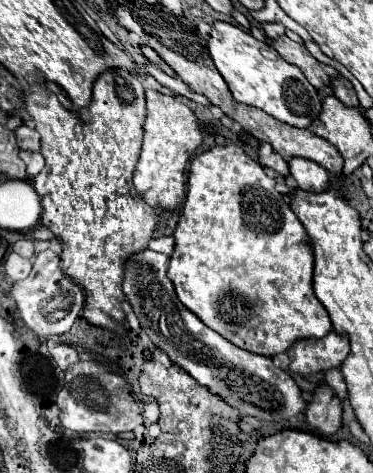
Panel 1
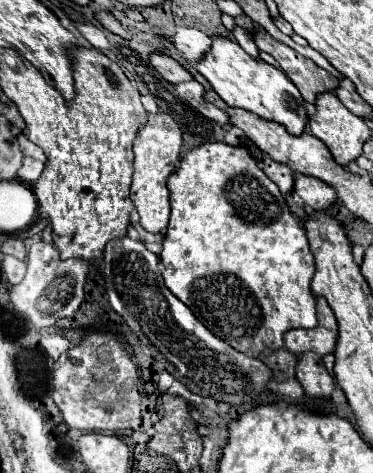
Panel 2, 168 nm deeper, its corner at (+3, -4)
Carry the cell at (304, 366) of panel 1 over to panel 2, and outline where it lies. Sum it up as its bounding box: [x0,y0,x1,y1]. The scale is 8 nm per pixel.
[284,297,338,357]

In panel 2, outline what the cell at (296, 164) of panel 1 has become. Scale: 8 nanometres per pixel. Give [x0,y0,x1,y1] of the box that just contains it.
[294,175,336,211]

